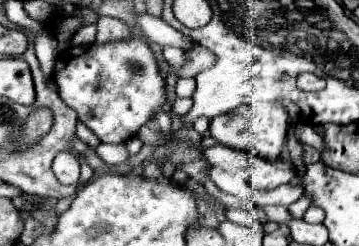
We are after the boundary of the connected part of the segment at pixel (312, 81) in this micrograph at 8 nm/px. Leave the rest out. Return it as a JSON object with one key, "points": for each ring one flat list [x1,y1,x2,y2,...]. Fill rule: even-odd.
{"points":[[300,74,298,84,304,84,306,92,310,92,310,90,322,90,324,88,324,80,314,76,314,74]]}

